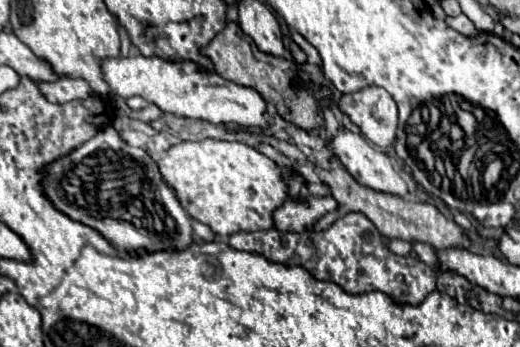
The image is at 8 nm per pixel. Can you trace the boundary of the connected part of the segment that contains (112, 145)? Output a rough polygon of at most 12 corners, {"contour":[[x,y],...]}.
{"contour":[[113,126],[45,168],[117,250],[183,250],[191,218]]}

